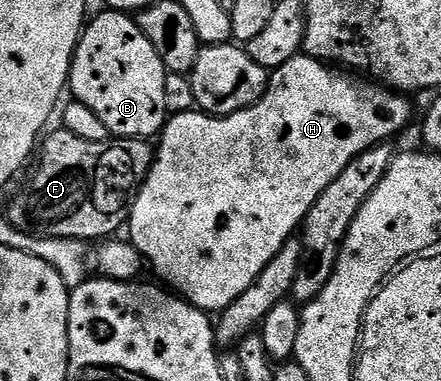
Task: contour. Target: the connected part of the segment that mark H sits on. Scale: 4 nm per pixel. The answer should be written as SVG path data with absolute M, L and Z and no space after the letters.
M301 53L295 55L290 61L286 61L286 65L275 68L271 72L268 92L246 110L221 117L193 109L181 115L171 116L165 123L163 131L158 136L160 148L158 146L155 148L152 167L130 204L126 231L132 234L130 242L136 247L143 262L149 268L152 266L156 270L158 278L165 279L165 281L160 281L167 284L173 292L187 299L189 303L194 304L195 307L199 307L201 311L219 313L225 307L229 307L250 287L258 277L258 273L262 273L262 269L270 265L272 258L283 249L285 243L297 234L298 228L308 215L308 210L326 189L326 185L330 185L330 181L334 181L334 177L338 177L338 173L342 173L342 169L346 169L346 165L350 165L354 157L358 157L366 149L373 147L375 143L391 140L393 138L391 135L398 134L411 121L412 107L404 100L407 98L403 94L383 85L377 85L375 82L365 81L360 77L347 79L346 76L339 75L339 73L344 74L319 59L312 59L309 55Z

